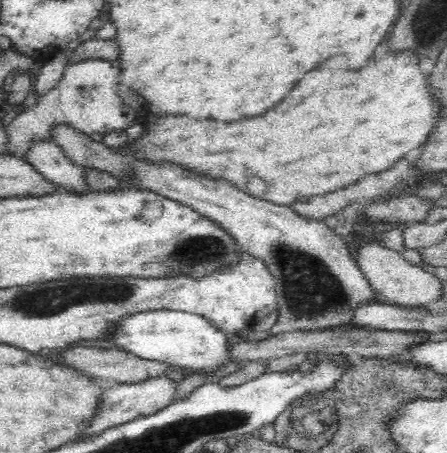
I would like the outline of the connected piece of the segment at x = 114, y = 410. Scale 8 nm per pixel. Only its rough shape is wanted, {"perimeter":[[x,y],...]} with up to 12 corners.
{"perimeter":[[158,376],[119,383],[104,392],[100,414],[86,430],[162,410],[176,398],[178,383]]}

